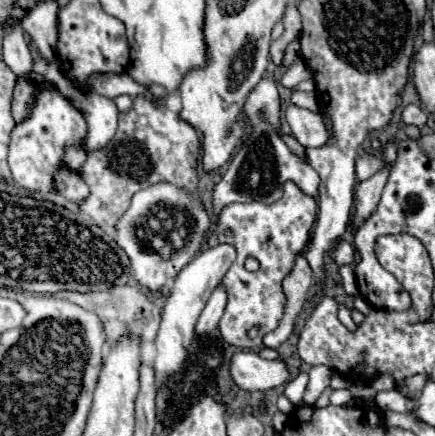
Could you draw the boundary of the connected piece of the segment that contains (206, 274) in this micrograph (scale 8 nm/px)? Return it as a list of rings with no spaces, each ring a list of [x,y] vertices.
[[[218,244],[214,248],[200,252],[174,278],[174,284],[170,288],[170,294],[168,294],[164,310],[162,310],[160,330],[158,330],[158,336],[154,342],[156,350],[158,350],[156,358],[154,358],[154,372],[156,372],[156,386],[158,388],[164,386],[164,378],[170,378],[172,374],[176,374],[176,370],[180,370],[180,366],[184,366],[184,362],[188,358],[188,346],[194,340],[194,326],[198,322],[198,316],[204,310],[212,290],[220,284],[222,276],[226,274],[230,264],[234,262],[234,258],[236,258],[236,250],[230,244]]]

